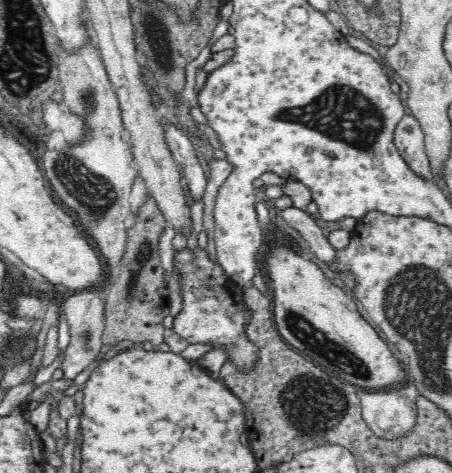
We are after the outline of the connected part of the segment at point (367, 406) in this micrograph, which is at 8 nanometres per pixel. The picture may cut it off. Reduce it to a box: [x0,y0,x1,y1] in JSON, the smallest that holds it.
[358,380,419,440]

